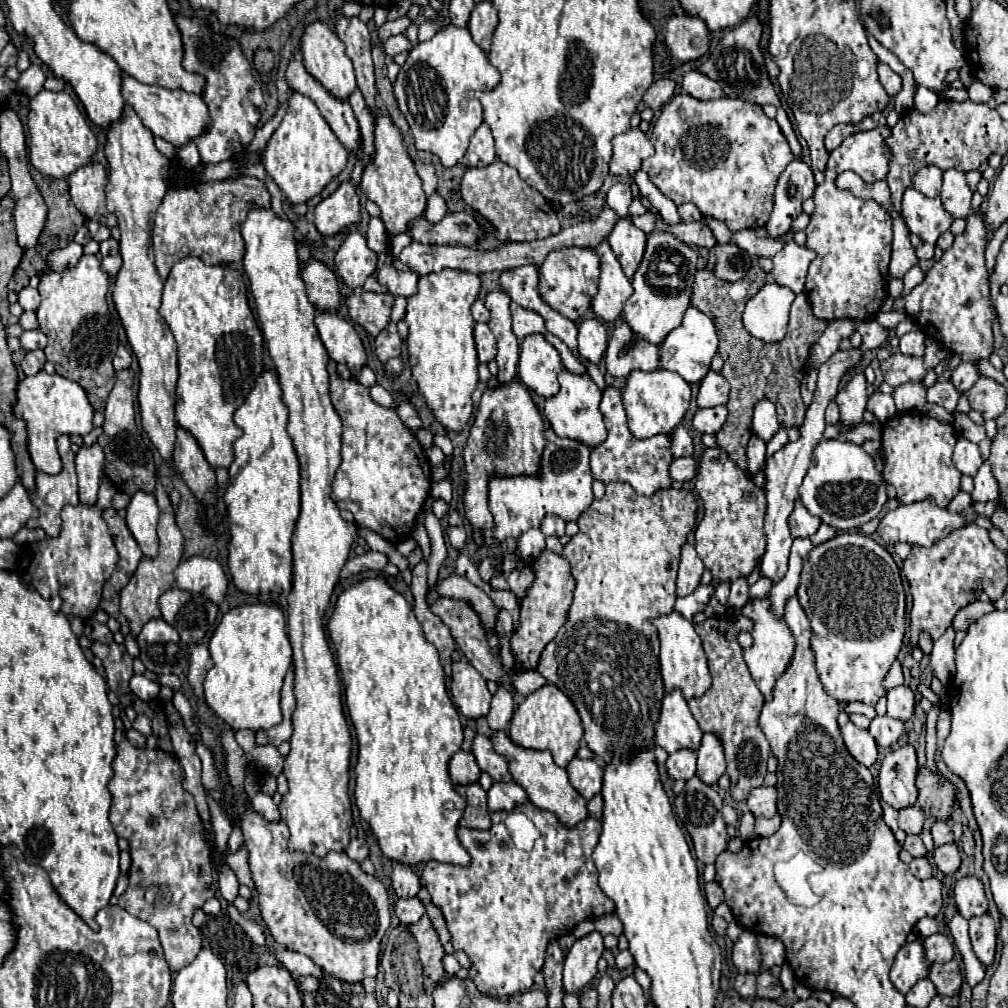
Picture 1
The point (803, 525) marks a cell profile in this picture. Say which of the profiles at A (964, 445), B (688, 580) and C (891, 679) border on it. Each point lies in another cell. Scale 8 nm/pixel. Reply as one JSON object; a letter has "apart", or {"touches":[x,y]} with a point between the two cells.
{"A":"apart","B":"apart","C":"apart"}

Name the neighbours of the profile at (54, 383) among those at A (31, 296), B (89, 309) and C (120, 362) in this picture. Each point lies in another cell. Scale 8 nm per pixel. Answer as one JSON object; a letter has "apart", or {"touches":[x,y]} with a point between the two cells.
{"A":"apart","B":{"touches":[79,386]},"C":"apart"}

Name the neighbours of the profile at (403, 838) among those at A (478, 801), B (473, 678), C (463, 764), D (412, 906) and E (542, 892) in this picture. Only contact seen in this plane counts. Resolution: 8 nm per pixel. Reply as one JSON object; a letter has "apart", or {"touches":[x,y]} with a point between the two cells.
{"A":{"touches":[464,801]},"B":{"touches":[452,700]},"C":{"touches":[447,767]},"D":"apart","E":{"touches":[450,862]}}

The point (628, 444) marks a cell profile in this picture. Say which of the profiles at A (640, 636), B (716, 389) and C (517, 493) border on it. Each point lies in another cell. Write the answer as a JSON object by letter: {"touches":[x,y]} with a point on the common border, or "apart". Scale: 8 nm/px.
{"A":{"touches":[635,490]},"B":"apart","C":{"touches":[589,465]}}

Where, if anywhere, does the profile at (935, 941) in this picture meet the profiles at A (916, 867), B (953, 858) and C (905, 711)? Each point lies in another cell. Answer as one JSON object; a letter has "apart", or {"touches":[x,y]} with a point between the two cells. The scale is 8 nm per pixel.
{"A":"apart","B":"apart","C":"apart"}

